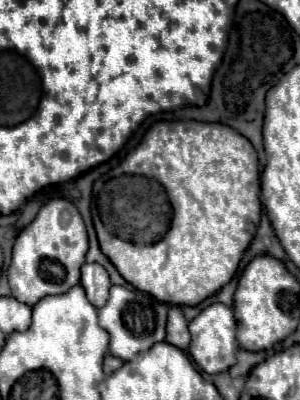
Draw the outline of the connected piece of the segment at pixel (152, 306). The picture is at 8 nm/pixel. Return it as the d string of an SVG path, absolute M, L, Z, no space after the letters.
M111 286L109 300L105 308L99 310L99 324L105 328L111 336L109 340L109 352L121 360L131 360L135 354L149 350L155 342L165 340L165 322L167 322L167 310L169 306L155 300L153 296L139 292L139 290L127 290L123 286Z

